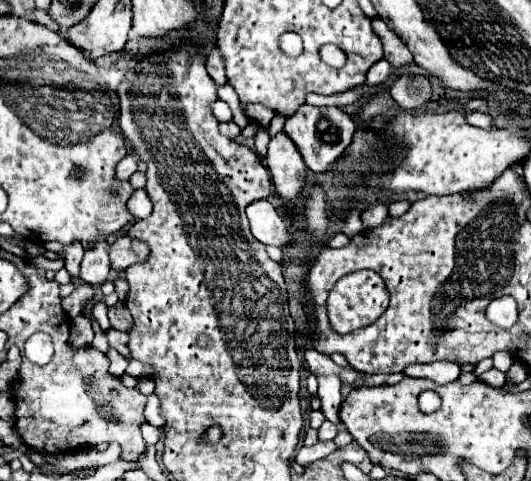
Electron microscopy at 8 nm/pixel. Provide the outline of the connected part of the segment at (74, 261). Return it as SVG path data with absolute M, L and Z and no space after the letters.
M74 241L70 245L60 245L60 243L46 243L44 245L48 251L56 251L56 253L64 253L64 267L68 269L68 273L72 277L76 277L80 273L80 261L84 255L84 247L80 241Z

